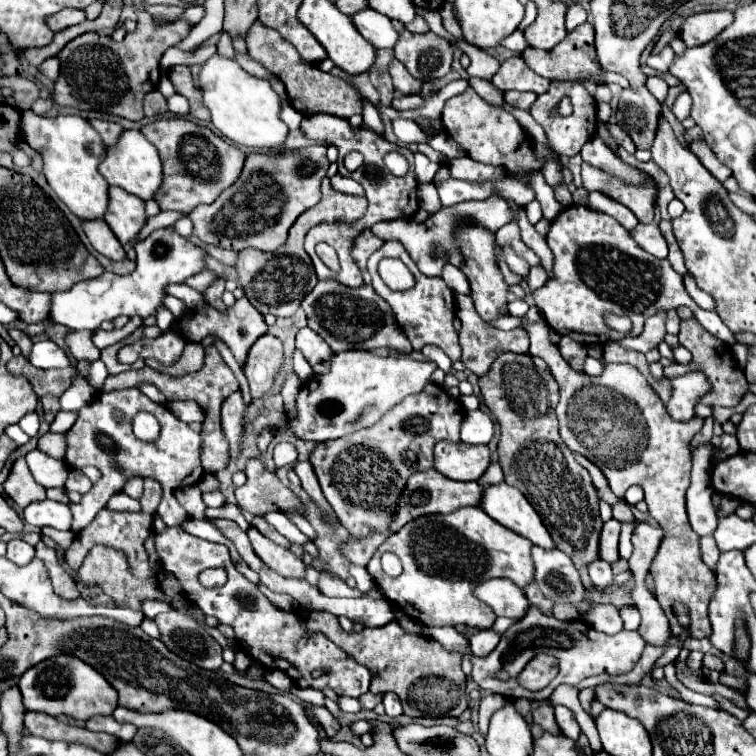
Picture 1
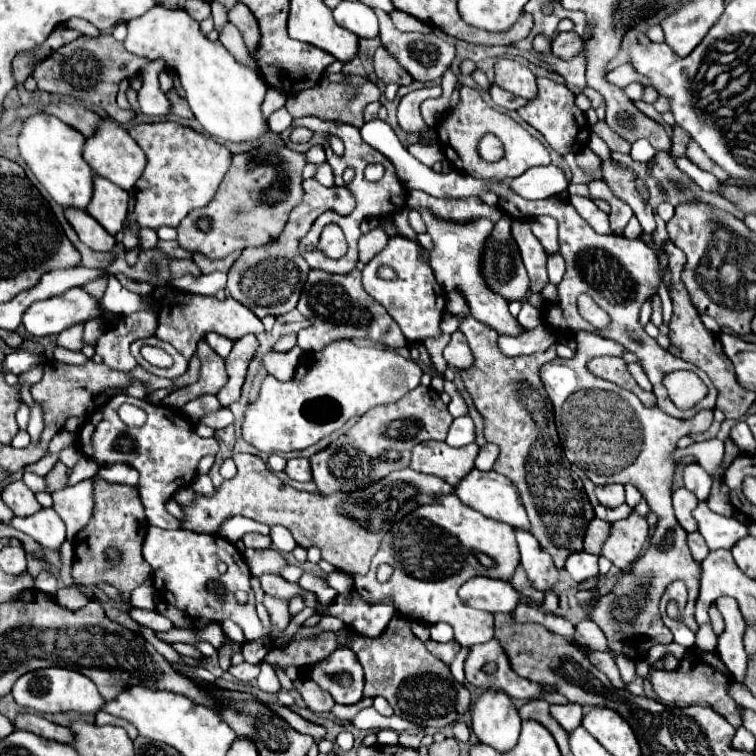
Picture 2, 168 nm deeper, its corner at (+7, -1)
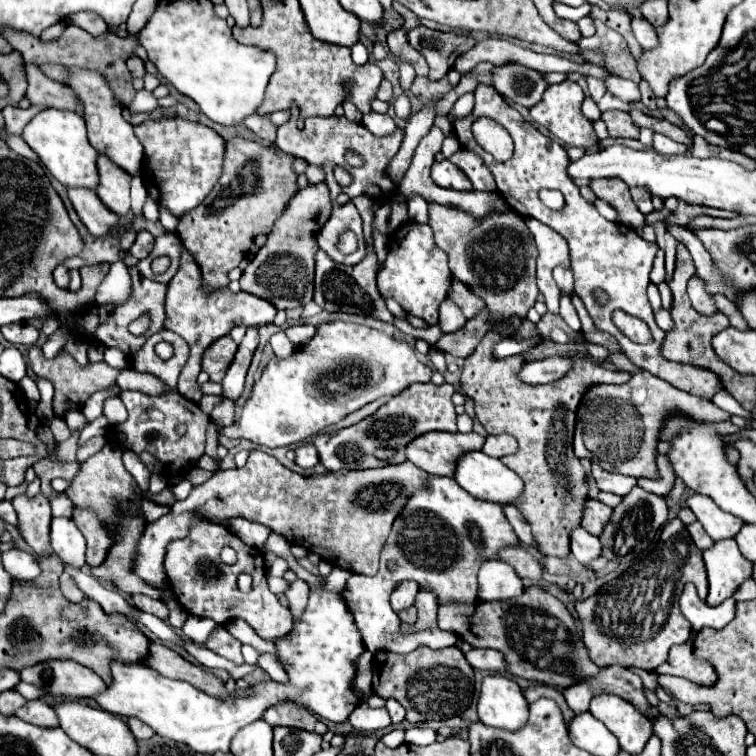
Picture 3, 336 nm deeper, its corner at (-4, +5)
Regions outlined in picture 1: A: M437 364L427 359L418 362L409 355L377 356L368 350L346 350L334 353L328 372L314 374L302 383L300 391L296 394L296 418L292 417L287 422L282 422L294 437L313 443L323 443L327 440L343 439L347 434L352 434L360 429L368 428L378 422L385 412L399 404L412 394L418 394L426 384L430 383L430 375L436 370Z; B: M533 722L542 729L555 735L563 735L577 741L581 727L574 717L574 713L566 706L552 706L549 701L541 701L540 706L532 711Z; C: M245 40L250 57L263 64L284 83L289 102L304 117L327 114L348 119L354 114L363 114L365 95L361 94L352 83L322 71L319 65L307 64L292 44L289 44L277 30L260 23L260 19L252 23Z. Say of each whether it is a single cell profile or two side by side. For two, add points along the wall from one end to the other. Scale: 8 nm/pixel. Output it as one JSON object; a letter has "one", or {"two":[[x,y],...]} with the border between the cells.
{"A":"one","B":{"two":[[555,706],[555,722],[562,733]]},"C":"one"}

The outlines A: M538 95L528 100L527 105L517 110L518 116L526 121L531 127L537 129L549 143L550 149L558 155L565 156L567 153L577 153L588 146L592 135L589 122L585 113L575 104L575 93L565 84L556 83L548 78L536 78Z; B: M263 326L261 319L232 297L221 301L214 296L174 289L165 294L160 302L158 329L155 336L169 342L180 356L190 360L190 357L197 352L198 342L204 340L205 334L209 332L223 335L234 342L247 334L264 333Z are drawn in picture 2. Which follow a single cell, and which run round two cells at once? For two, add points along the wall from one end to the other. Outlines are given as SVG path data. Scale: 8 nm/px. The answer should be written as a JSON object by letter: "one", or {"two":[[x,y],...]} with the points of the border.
{"A":"one","B":"one"}

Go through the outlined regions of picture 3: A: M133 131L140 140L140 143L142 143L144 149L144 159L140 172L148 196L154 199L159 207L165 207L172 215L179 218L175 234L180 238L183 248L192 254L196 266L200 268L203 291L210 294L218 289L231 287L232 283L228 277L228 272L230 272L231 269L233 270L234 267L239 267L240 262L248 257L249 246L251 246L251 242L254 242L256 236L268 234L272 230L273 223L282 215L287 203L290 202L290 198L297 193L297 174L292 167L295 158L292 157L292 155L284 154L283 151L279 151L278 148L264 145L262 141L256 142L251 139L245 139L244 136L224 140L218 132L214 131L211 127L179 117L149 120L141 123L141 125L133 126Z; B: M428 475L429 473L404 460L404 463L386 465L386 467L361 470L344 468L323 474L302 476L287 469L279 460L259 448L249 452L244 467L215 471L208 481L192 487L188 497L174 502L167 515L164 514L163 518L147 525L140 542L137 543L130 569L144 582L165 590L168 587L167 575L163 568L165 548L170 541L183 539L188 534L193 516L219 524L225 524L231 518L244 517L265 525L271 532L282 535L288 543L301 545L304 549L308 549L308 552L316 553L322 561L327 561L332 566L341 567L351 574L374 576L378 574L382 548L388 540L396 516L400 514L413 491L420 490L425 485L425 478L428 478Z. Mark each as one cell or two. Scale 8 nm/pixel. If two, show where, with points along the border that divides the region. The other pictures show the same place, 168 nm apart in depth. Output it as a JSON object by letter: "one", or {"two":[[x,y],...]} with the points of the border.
{"A":{"two":[[225,140],[222,169],[219,177],[201,202],[178,217]]},"B":"one"}

